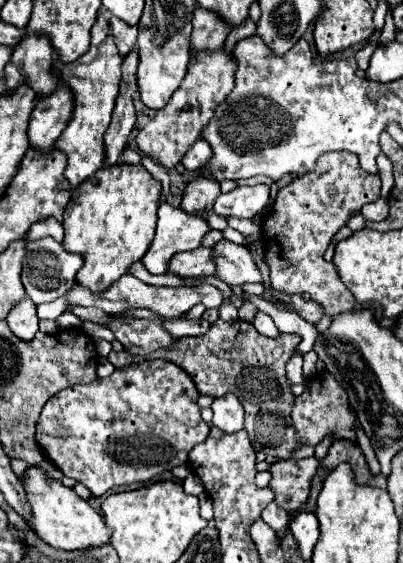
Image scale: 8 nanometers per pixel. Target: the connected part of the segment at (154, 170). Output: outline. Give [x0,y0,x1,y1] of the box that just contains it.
[143,156,169,202]

